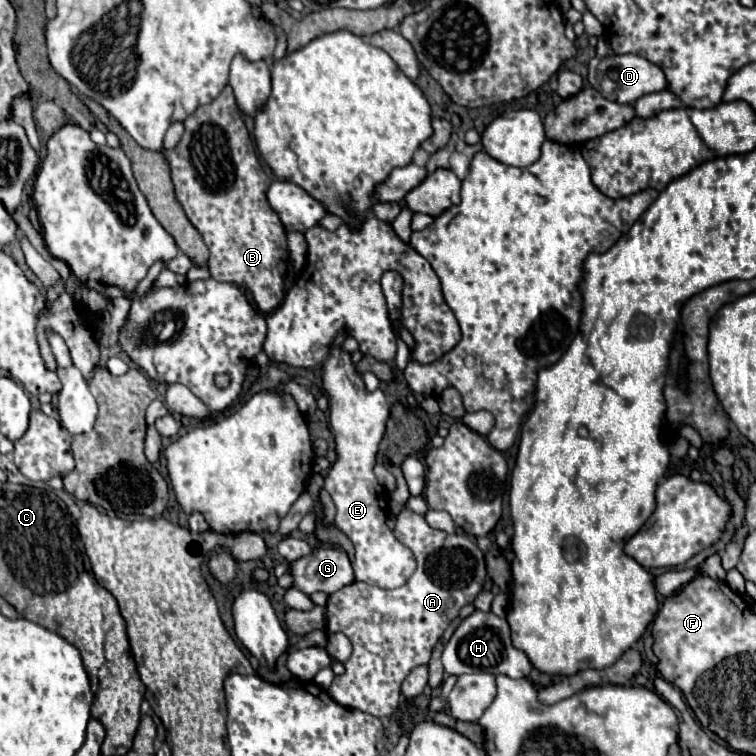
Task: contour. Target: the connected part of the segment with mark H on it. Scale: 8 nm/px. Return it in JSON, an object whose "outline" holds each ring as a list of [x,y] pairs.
{"outline":[[[475,610],[471,616],[467,616],[457,630],[453,632],[451,640],[445,644],[443,650],[443,666],[447,674],[461,676],[461,674],[473,674],[473,672],[487,672],[487,674],[505,674],[509,678],[525,678],[531,672],[531,664],[523,652],[513,648],[511,636],[509,636],[509,624],[505,618],[495,616],[493,612],[479,612]]]}

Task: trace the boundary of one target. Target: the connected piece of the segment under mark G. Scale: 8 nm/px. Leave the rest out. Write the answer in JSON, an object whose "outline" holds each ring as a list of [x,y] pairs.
{"outline":[[[315,548],[311,554],[291,562],[293,586],[305,594],[337,592],[353,582],[351,562],[341,548]]]}

